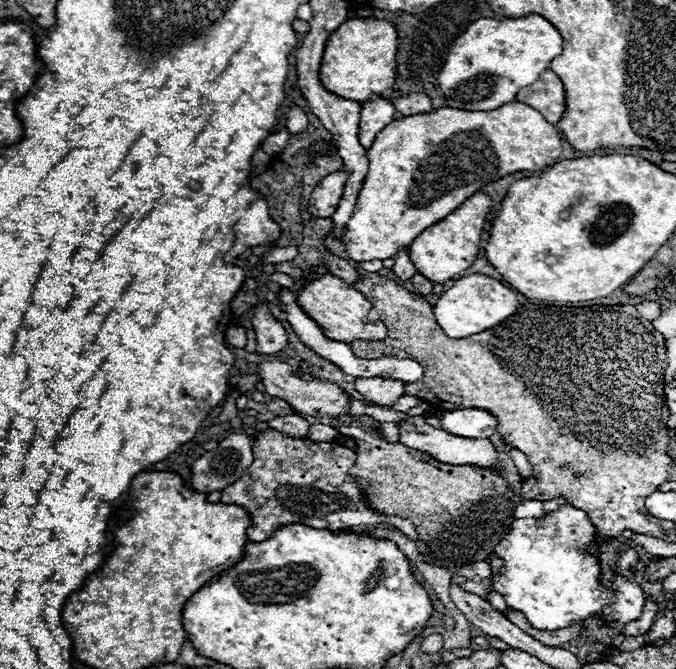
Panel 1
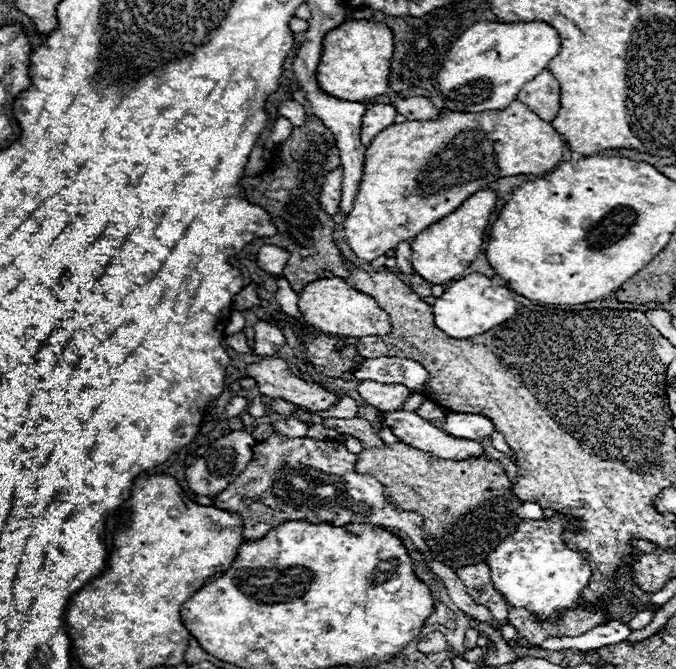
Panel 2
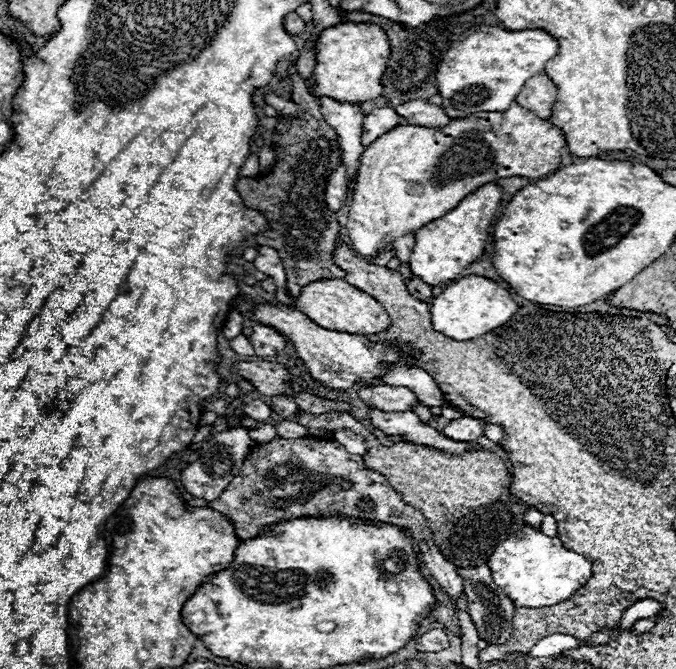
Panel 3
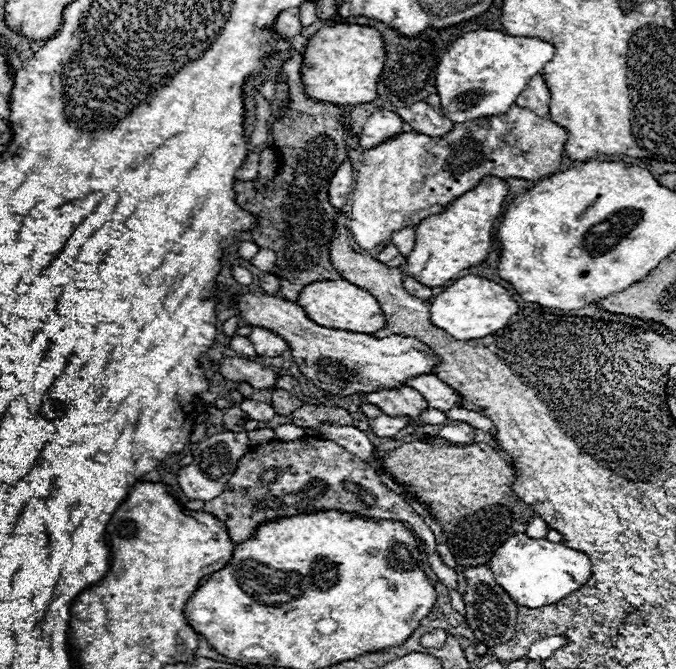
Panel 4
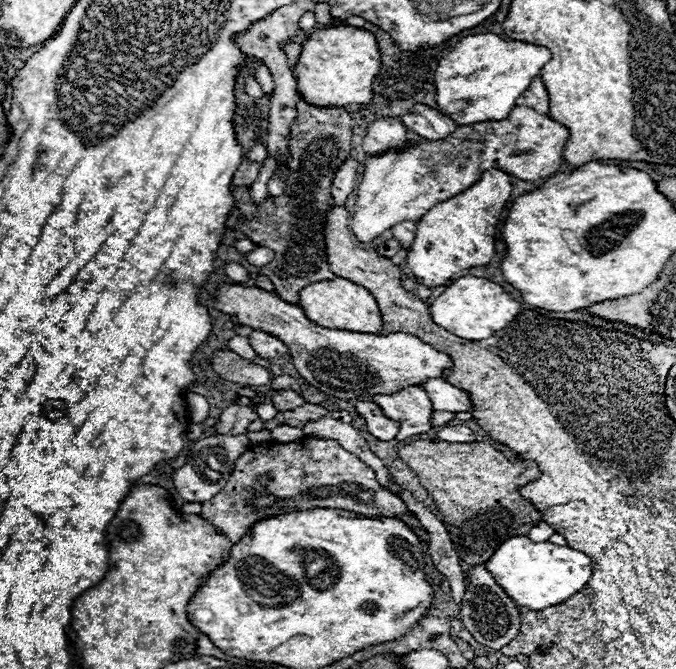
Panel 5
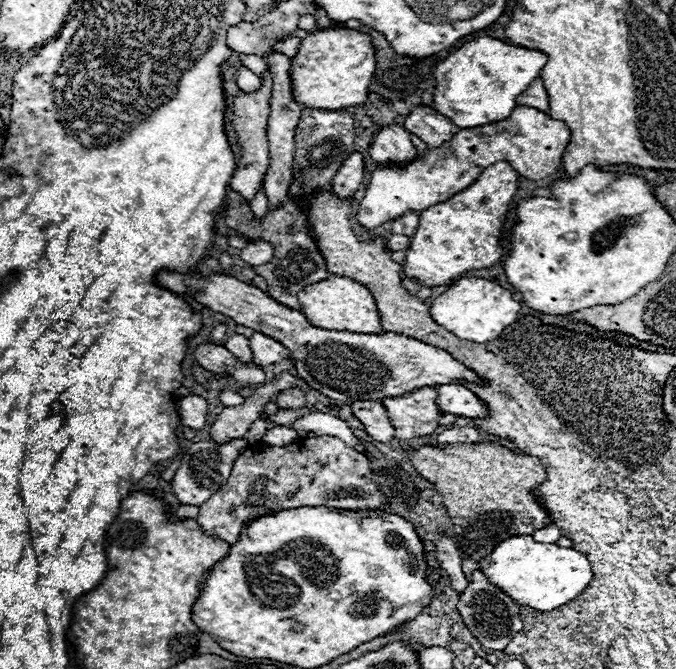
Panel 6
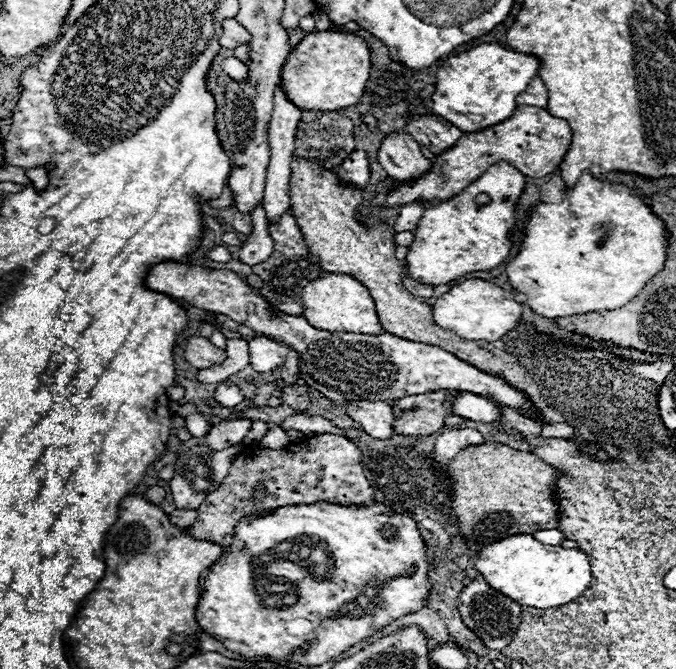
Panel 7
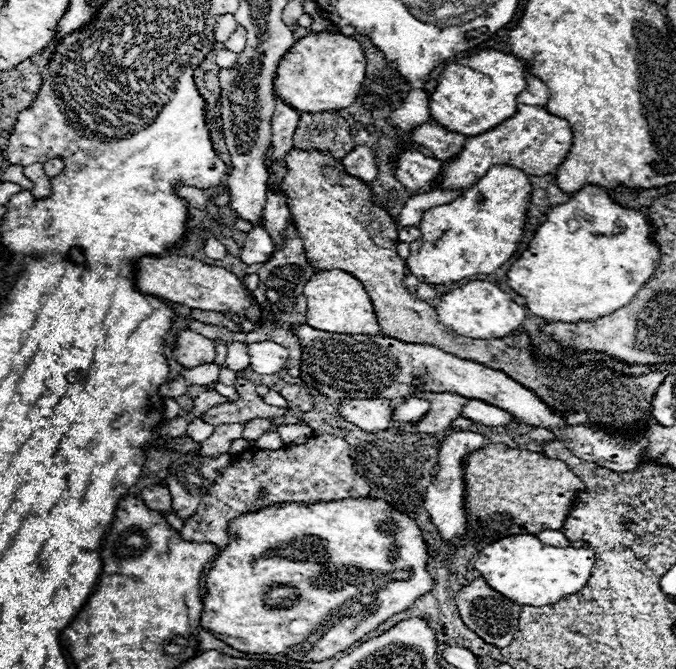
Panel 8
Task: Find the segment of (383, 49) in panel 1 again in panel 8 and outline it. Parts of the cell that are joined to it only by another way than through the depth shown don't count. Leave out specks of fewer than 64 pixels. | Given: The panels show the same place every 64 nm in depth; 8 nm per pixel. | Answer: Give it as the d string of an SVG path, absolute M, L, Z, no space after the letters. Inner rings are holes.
M312 32L300 38L280 60L274 94L298 112L332 112L350 106L364 82L364 54L354 38L330 32Z

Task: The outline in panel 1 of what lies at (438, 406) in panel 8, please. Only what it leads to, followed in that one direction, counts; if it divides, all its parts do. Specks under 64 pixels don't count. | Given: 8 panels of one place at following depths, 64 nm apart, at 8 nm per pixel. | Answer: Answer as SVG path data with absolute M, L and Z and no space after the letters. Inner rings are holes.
M358 378L356 390L364 396L366 402L392 408L400 396L404 396L404 382L400 380L382 380L382 378Z

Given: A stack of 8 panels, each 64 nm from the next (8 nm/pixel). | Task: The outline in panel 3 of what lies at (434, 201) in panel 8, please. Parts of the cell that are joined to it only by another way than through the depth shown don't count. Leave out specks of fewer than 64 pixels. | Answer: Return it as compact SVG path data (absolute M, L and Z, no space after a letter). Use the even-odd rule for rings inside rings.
M410 232L408 236L400 236L400 240L394 240L392 242L392 248L396 252L396 256L402 260L402 262L408 262L410 254L412 254L412 248L414 248L414 234Z

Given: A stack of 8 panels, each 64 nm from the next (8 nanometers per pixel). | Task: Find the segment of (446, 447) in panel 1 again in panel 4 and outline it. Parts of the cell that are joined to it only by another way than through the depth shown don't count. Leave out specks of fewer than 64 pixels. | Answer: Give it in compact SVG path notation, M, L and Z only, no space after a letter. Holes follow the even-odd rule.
M362 404L360 410L368 418L370 430L380 438L394 438L396 432L400 432L408 424L406 416L386 416L380 408L372 404Z

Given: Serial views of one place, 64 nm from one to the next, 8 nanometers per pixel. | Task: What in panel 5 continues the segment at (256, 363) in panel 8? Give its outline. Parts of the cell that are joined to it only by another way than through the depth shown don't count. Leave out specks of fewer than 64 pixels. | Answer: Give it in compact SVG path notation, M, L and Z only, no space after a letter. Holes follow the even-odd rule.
M254 330L250 336L250 346L254 348L254 352L264 358L264 360L276 360L276 358L282 358L284 354L288 354L288 348L282 340L278 340L276 336L270 336L266 332L260 332L260 330Z

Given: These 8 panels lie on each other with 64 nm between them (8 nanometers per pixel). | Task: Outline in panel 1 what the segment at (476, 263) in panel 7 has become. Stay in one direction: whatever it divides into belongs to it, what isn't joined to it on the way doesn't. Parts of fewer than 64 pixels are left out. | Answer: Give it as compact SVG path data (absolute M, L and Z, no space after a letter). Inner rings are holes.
M476 192L476 196L468 198L460 208L456 208L456 212L448 214L444 220L440 220L436 224L432 224L432 228L426 228L408 246L410 260L416 266L418 274L432 280L434 284L442 284L448 278L454 278L462 270L470 268L478 256L478 250L480 250L478 248L480 246L480 234L482 234L486 216L490 212L490 204L492 204L492 198L488 194Z

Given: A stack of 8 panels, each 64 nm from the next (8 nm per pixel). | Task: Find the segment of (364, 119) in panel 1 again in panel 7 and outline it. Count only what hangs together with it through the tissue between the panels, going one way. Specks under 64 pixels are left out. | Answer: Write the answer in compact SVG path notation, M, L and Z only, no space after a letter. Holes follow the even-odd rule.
M406 132L392 134L382 142L378 150L378 162L396 182L410 182L416 176L424 176L424 172L430 172L434 164L422 156L418 142Z

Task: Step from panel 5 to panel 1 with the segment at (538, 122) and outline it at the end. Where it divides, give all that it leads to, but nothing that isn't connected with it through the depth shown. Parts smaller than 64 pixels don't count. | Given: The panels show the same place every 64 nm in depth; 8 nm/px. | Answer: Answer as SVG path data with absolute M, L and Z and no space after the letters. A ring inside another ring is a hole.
M510 102L488 112L466 112L456 108L438 108L430 114L404 116L388 124L368 150L368 174L362 182L354 212L344 232L346 252L354 262L394 258L402 246L410 246L414 238L454 212L466 198L482 186L496 182L514 172L538 172L558 162L562 138L554 124L546 122L540 112L522 104Z

